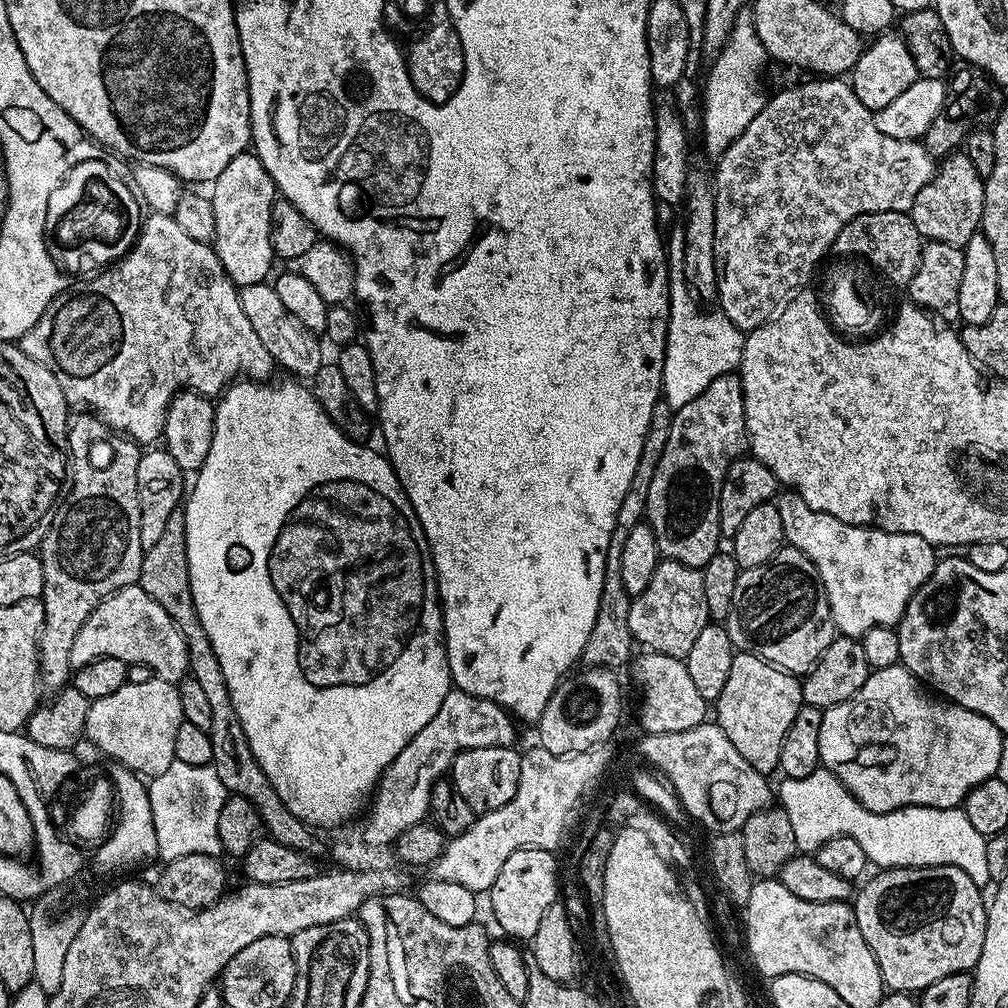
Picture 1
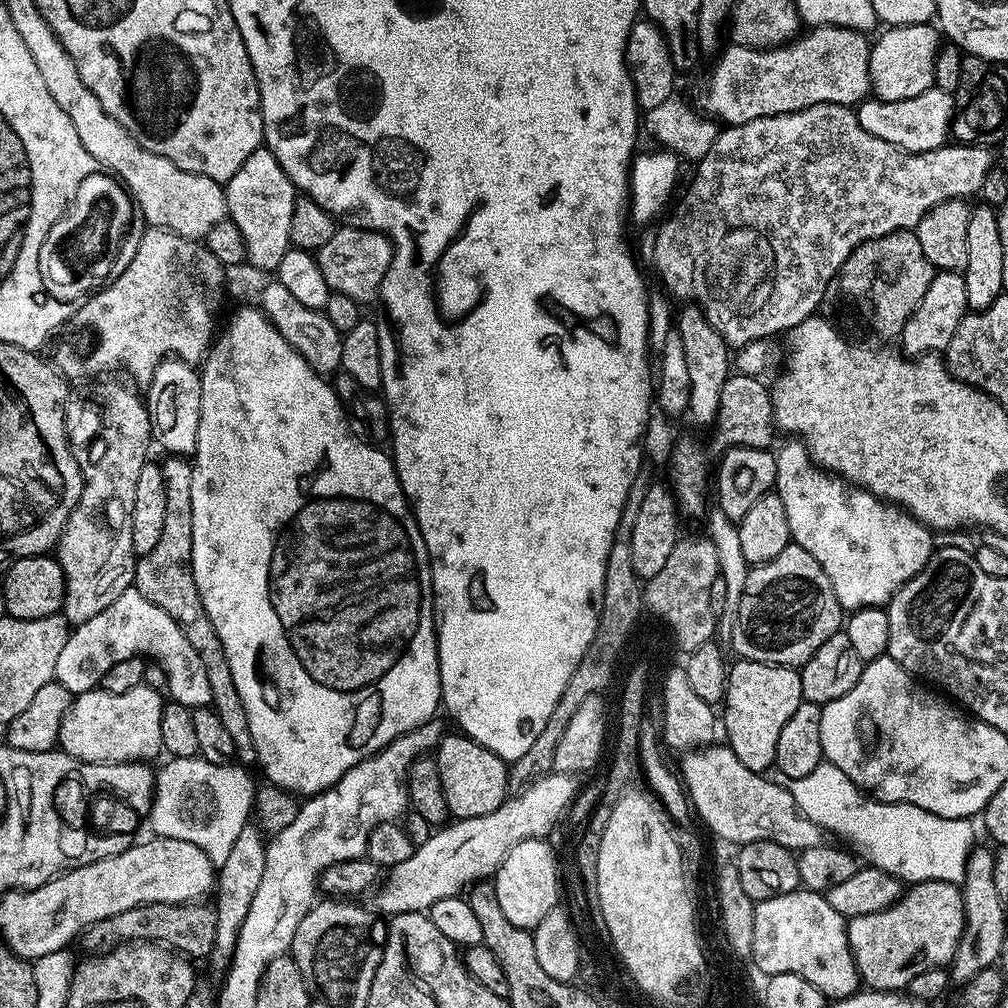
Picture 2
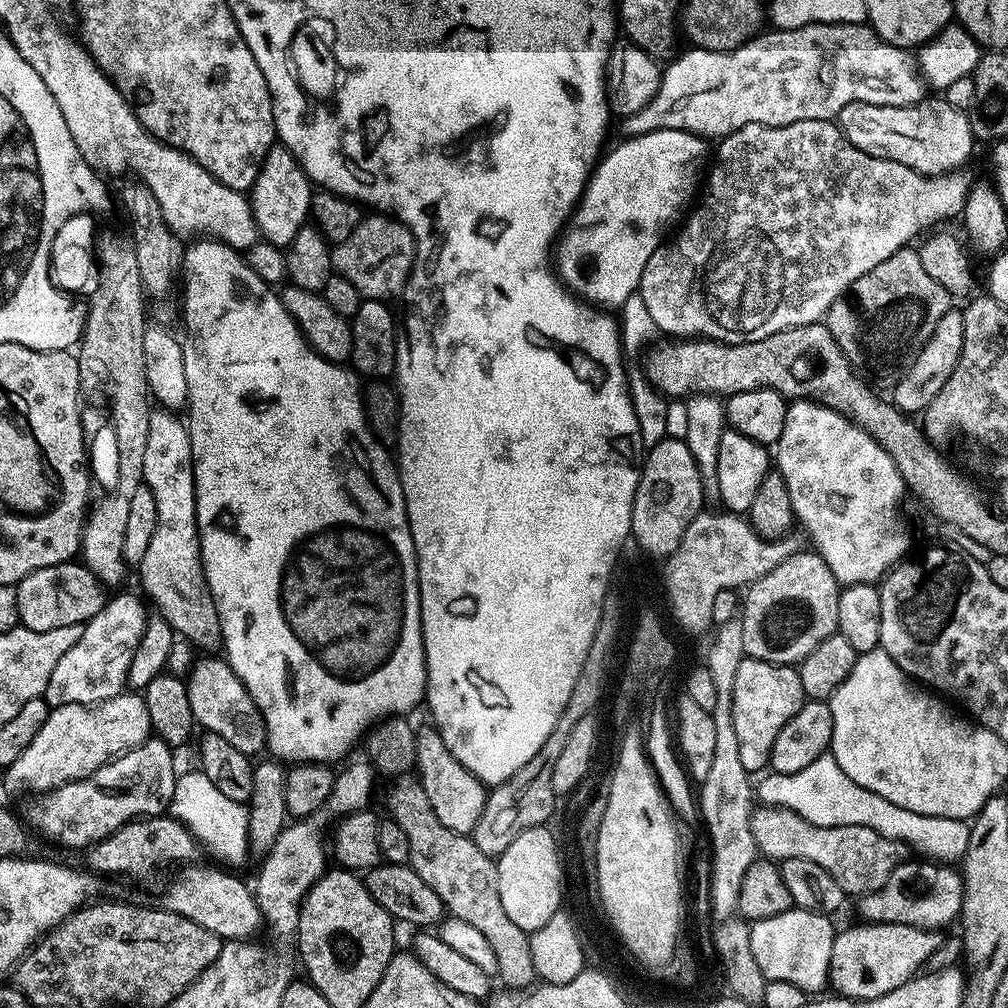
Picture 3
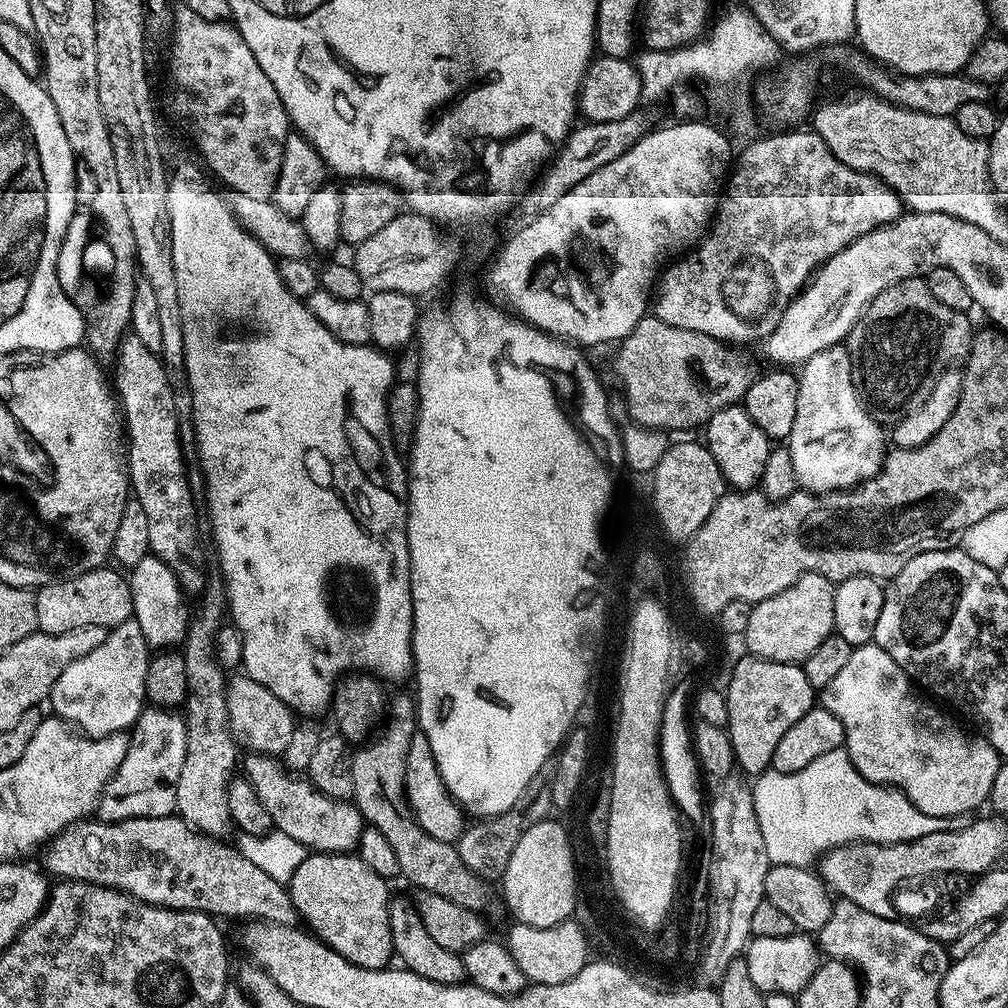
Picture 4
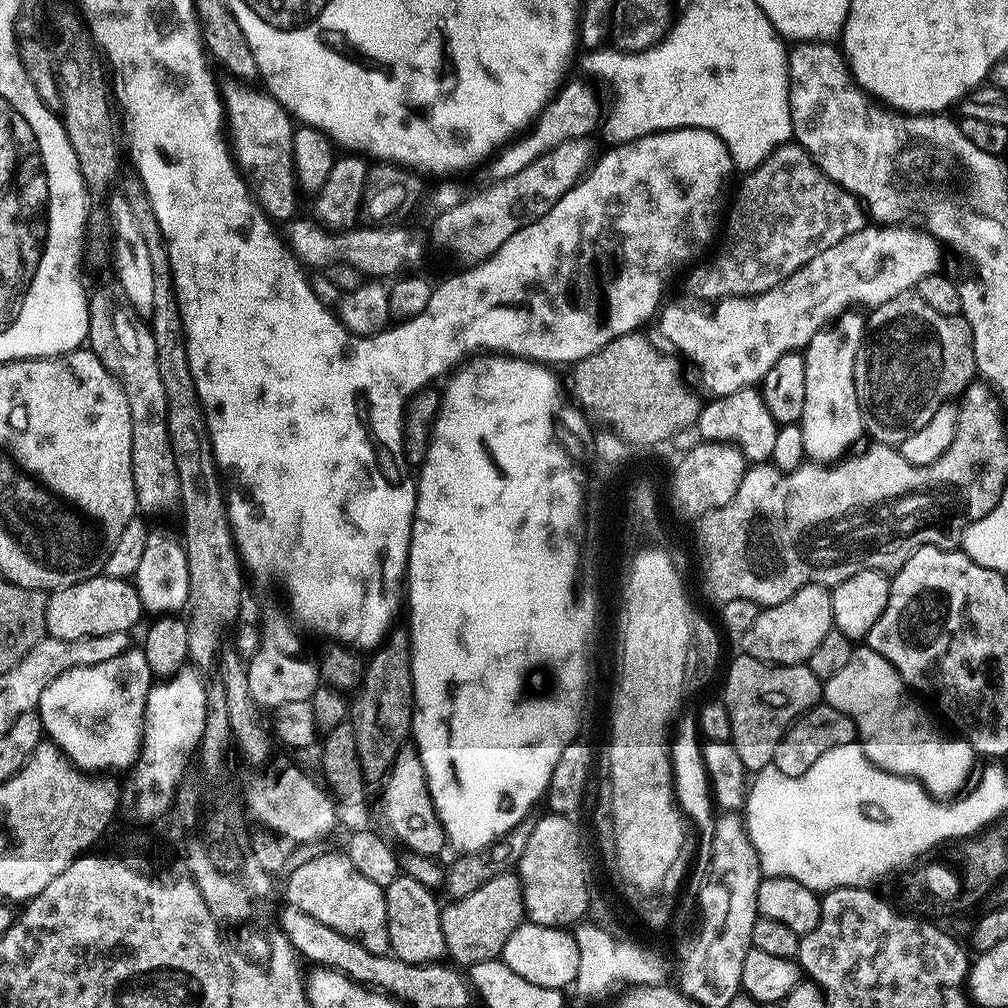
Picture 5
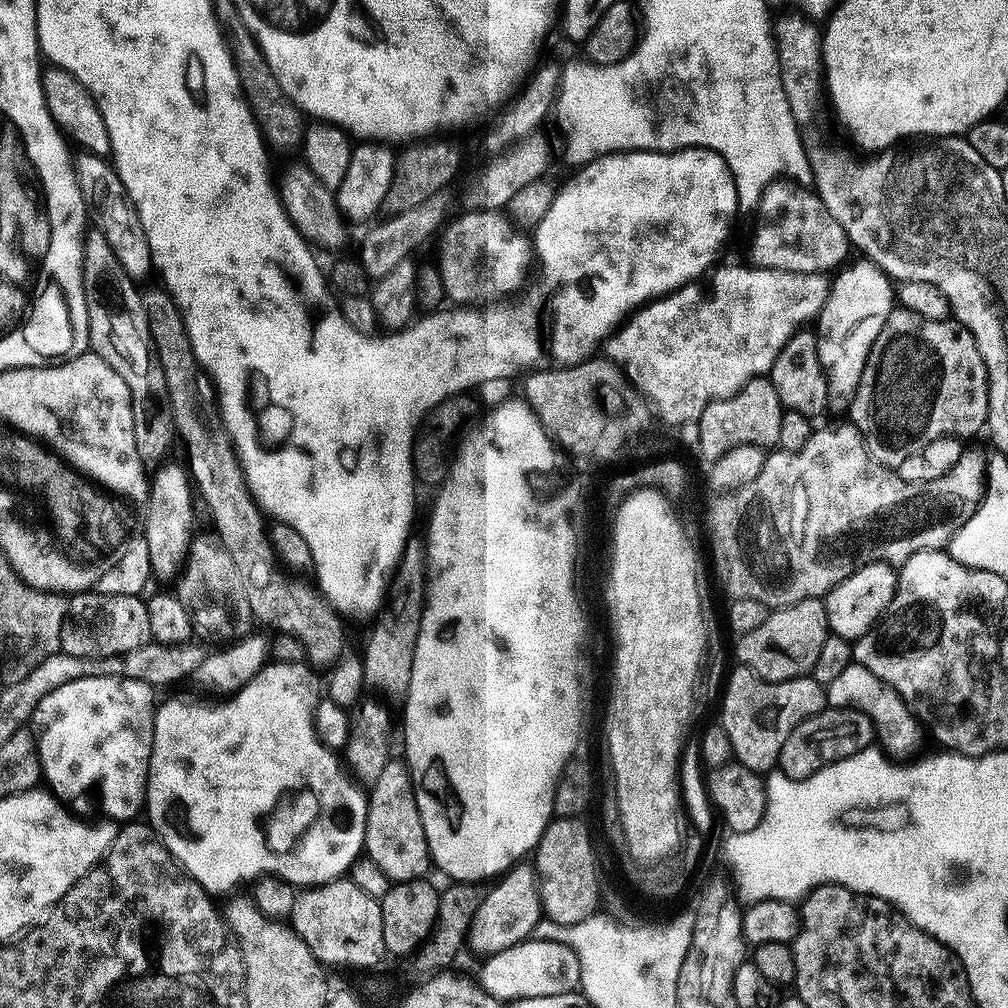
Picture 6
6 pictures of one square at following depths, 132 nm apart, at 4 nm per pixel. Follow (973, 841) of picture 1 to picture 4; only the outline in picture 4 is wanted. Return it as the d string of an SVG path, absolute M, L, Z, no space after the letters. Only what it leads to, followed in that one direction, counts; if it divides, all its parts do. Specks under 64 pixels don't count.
M844 748L830 750L822 758L814 758L806 770L787 776L781 772L766 771L755 777L751 785L754 810L758 814L758 826L762 830L762 842L766 842L766 854L772 864L789 864L807 868L815 865L829 849L868 841L878 844L906 843L946 828L945 817L922 814L906 798L904 792L886 784L871 784L852 764Z

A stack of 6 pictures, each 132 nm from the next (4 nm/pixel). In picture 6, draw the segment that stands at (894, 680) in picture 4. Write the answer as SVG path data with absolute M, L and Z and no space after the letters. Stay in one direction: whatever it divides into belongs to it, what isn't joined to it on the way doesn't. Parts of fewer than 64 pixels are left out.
M852 663L826 685L829 705L833 708L853 708L864 712L876 726L878 740L885 749L893 748L896 752L910 752L920 744L922 725L916 715L908 709L906 701L895 692L878 674L870 674L866 666Z

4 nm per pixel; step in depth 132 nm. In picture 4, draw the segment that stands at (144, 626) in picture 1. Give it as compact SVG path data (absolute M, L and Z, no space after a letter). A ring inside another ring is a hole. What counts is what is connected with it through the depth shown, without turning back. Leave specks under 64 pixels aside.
M122 622L109 631L102 646L82 654L58 674L50 697L51 711L89 738L128 732L146 707L144 687L149 659L150 649L142 630L138 630L138 622ZM239 674L227 681L225 690L229 730L237 745L252 754L283 754L286 742L294 734L298 720L293 709L282 698L275 696L266 686L247 674Z

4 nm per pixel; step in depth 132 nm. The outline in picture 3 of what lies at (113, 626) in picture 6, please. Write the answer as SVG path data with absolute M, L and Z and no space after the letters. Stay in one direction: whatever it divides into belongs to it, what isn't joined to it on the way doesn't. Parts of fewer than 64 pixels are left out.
M83 562L42 566L15 585L19 623L30 630L59 630L61 626L87 624L103 610L105 585Z

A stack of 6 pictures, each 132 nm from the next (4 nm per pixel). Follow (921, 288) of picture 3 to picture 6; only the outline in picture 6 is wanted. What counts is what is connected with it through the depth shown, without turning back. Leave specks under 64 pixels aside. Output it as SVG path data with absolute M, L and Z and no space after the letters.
M896 306L893 307L892 313L886 318L886 322L882 326L882 330L878 334L878 338L866 358L866 366L862 370L862 378L858 382L856 393L850 401L850 407L852 407L850 422L862 434L864 445L868 448L868 453L870 453L873 460L878 464L884 465L885 468L896 470L899 469L902 462L906 462L906 458L910 458L914 454L926 450L926 446L930 446L930 442L934 442L938 438L946 438L947 436L965 438L964 436L976 436L980 431L985 431L988 422L988 392L986 362L978 350L978 342L974 338L974 334L966 325L961 324L955 318L946 320L922 318L910 310Z

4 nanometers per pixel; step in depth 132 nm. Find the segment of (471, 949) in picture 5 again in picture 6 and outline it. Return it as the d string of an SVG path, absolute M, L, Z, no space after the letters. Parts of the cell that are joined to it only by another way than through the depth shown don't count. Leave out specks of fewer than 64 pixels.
M531 863L513 864L492 886L488 893L485 891L481 895L480 904L476 907L472 924L466 933L467 947L481 952L481 957L484 958L529 939L535 933L532 931L539 926L540 920L542 921L540 878Z

